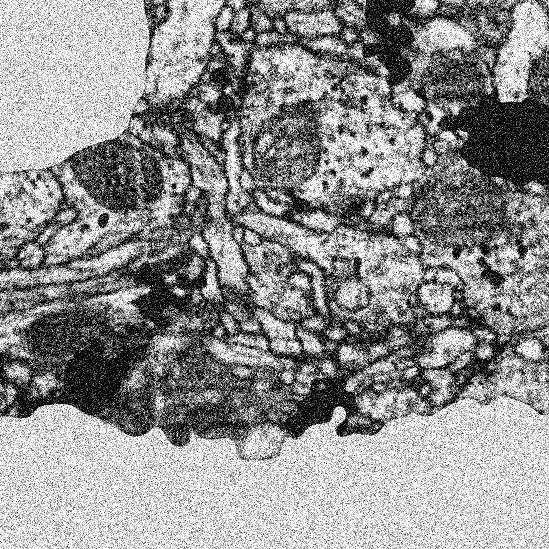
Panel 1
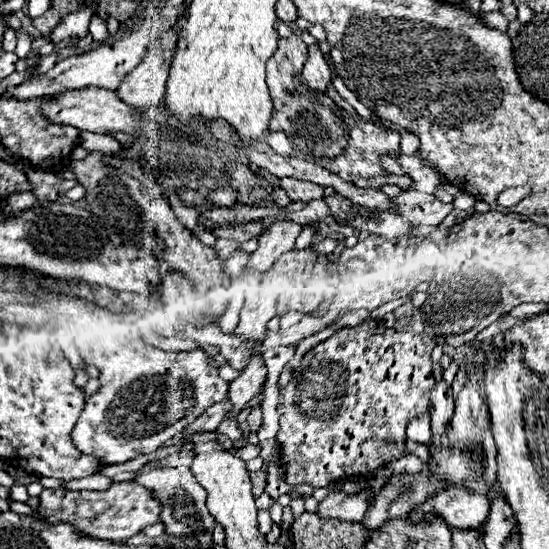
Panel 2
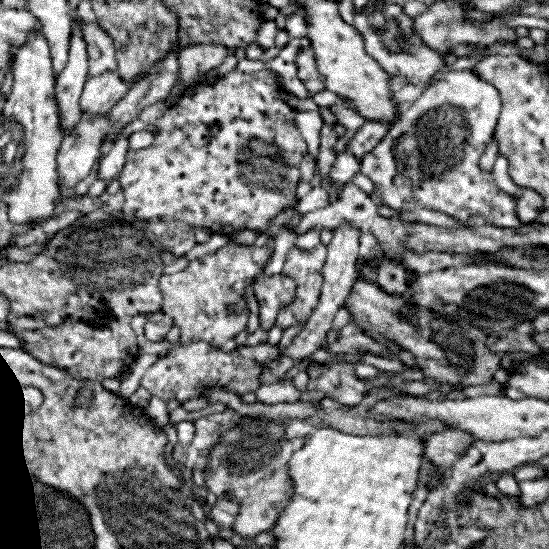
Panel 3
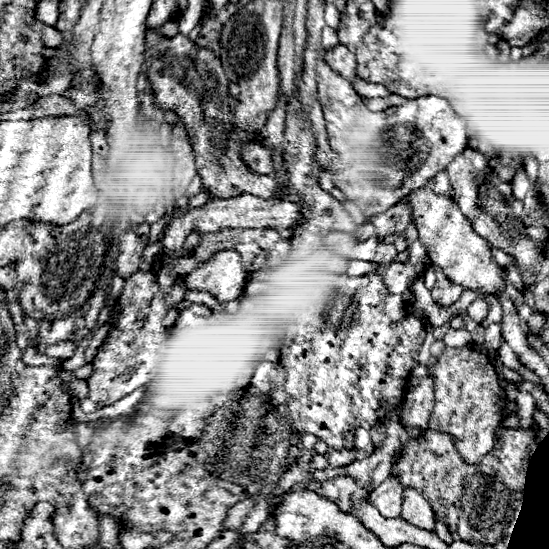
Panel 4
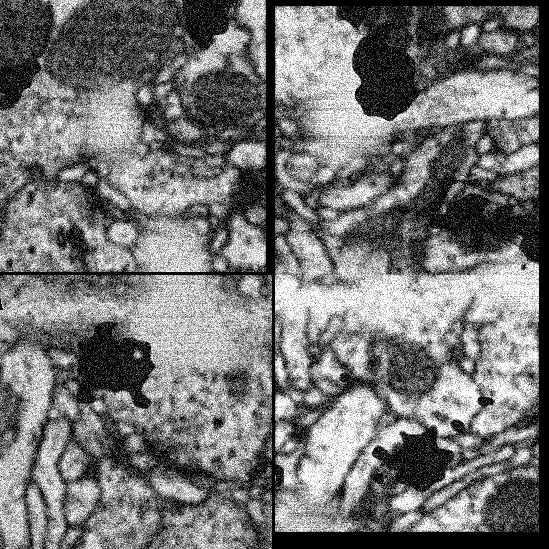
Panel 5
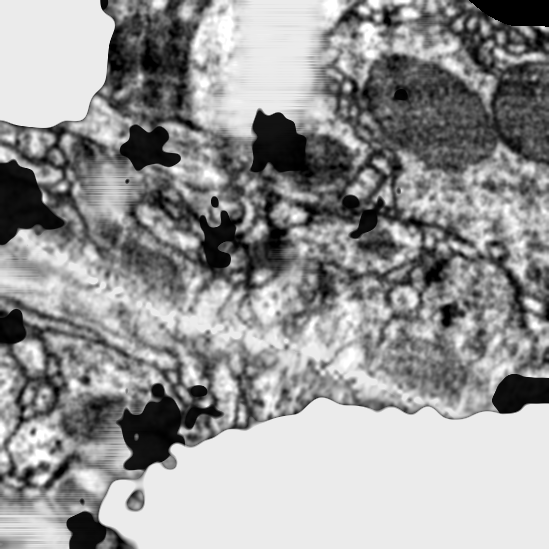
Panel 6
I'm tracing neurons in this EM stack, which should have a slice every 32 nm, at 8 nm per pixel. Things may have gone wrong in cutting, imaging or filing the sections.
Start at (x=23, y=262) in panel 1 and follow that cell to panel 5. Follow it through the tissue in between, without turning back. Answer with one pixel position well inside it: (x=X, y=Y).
(x=485, y=306)

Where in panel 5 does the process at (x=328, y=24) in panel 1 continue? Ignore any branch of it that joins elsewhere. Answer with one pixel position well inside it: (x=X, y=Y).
(x=170, y=485)

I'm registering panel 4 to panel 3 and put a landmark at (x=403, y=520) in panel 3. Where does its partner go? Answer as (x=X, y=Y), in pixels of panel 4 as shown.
(x=7, y=122)

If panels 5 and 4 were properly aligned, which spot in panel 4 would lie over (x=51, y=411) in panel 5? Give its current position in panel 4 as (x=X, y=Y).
(x=341, y=506)

